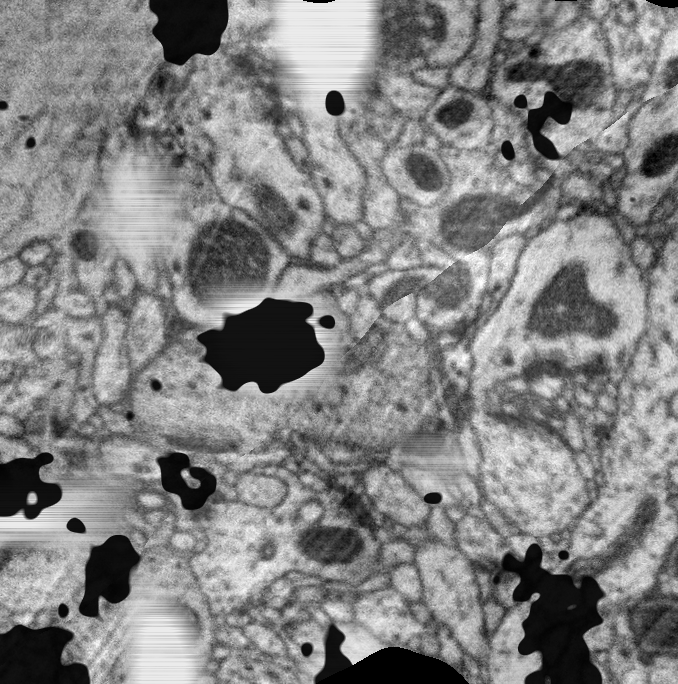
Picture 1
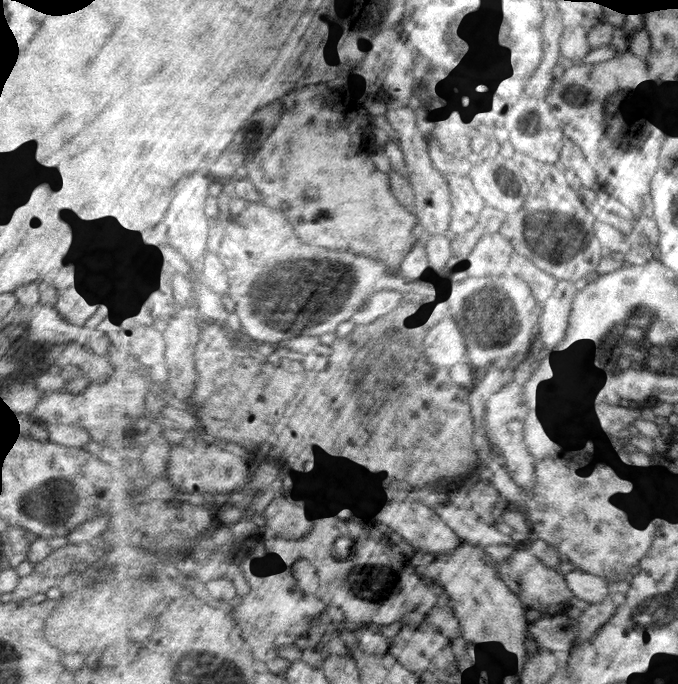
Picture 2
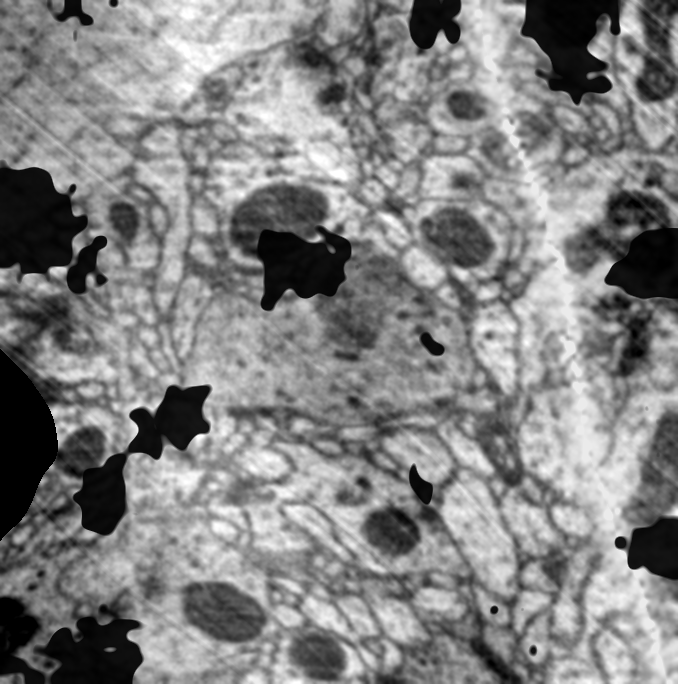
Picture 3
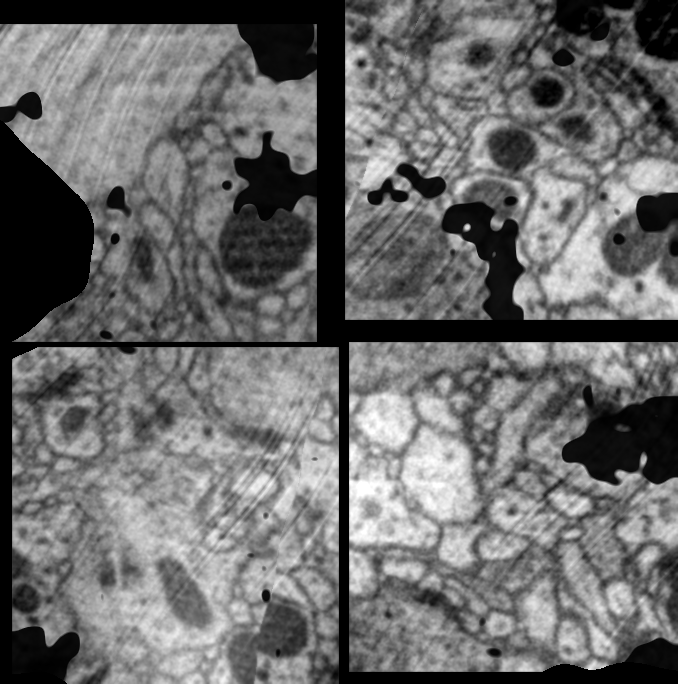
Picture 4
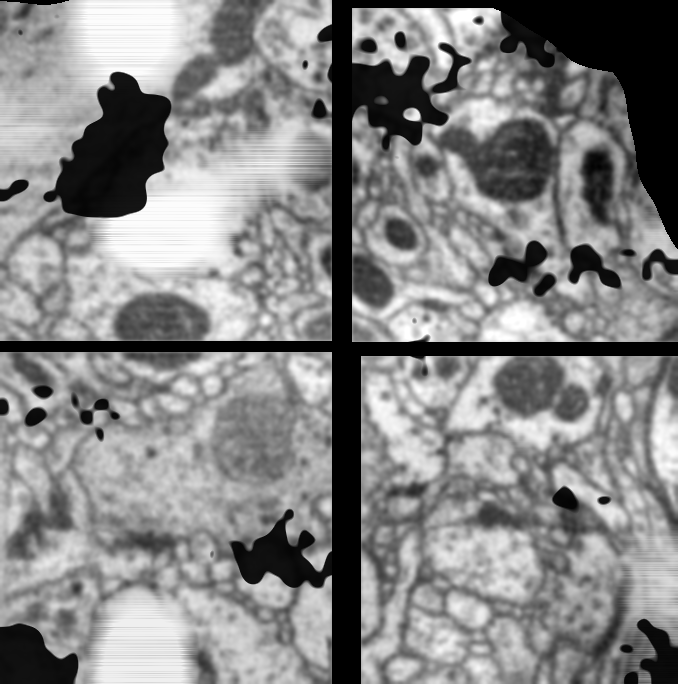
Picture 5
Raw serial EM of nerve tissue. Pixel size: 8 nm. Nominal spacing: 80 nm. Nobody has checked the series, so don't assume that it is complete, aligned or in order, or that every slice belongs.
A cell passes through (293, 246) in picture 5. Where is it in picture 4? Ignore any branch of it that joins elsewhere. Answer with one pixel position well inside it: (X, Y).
(459, 113)

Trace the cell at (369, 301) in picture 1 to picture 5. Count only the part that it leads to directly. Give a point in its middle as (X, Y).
(316, 379)

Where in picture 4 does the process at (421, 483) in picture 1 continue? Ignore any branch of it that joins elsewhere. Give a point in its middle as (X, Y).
(436, 410)

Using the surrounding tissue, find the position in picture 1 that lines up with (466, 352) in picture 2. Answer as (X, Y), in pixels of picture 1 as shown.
(416, 313)

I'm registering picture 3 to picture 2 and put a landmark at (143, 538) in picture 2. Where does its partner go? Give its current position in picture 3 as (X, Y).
(149, 486)

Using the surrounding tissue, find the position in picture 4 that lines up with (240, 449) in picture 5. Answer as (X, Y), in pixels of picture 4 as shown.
(375, 269)

